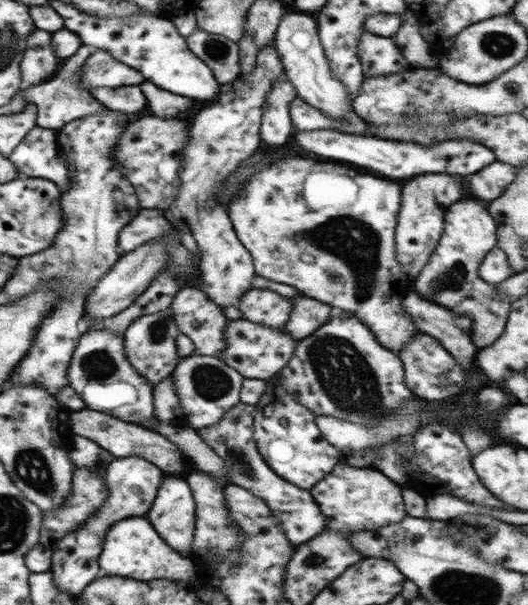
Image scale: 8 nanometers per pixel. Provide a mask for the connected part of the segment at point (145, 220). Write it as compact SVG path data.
M140 208L138 212L139 215L133 217L119 232L118 245L121 245L125 252L133 251L146 241L168 237L172 230L163 210Z

